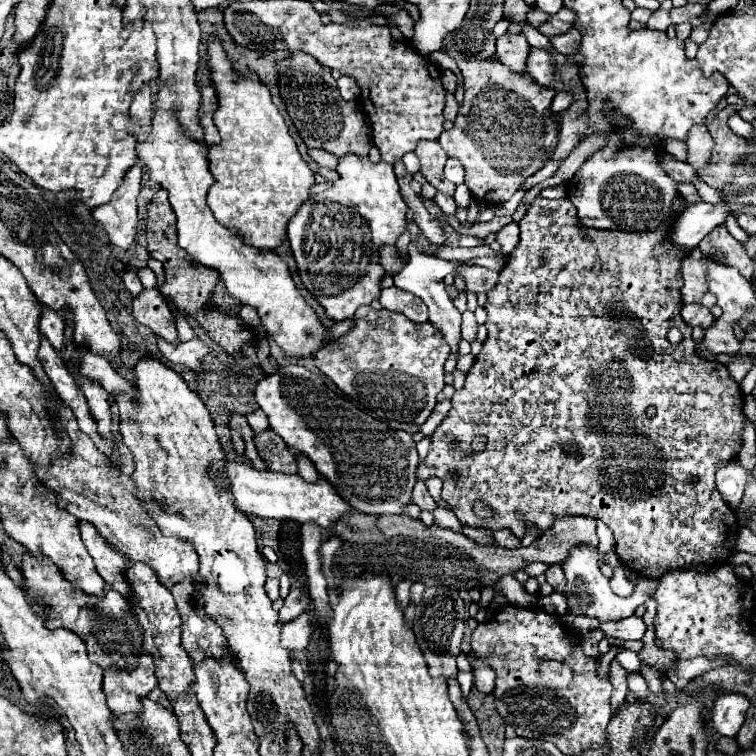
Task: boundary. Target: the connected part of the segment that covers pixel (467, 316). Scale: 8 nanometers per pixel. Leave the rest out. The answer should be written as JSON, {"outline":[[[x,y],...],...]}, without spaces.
{"outline":[[[471,311],[463,313],[463,323],[461,323],[461,335],[465,341],[473,343],[477,339],[477,321]]]}

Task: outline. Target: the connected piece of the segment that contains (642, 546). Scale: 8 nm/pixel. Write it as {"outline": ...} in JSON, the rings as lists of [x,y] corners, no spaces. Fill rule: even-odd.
{"outline":[[[677,195],[677,211],[669,211],[669,219],[657,227],[657,231],[645,233],[625,233],[625,231],[599,231],[589,229],[579,223],[573,203],[565,199],[535,199],[527,211],[527,215],[519,221],[521,241],[515,251],[509,255],[505,267],[499,273],[499,283],[487,293],[487,331],[489,337],[483,343],[481,353],[475,357],[475,365],[467,373],[465,387],[457,391],[451,399],[451,409],[441,425],[435,429],[431,437],[431,451],[425,461],[417,467],[417,479],[439,477],[443,481],[441,499],[449,503],[457,519],[475,529],[509,529],[517,539],[523,539],[529,527],[539,529],[541,537],[549,527],[553,527],[555,517],[565,515],[581,515],[601,519],[615,535],[617,553],[625,567],[633,569],[641,577],[659,579],[669,571],[685,569],[689,565],[701,565],[703,571],[709,571],[717,565],[723,565],[735,547],[735,537],[739,531],[737,517],[733,509],[727,507],[723,497],[715,487],[715,471],[725,467],[729,459],[735,459],[743,445],[743,393],[739,383],[729,375],[727,367],[717,361],[707,361],[695,351],[695,343],[691,339],[691,327],[681,319],[681,261],[691,253],[687,247],[677,247],[677,251],[669,251],[665,247],[665,231],[669,231],[669,223],[687,207],[683,195]],[[671,327],[679,327],[683,333],[683,341],[679,345],[671,345],[667,341],[667,331]],[[653,407],[655,413],[647,415],[647,409]],[[475,435],[487,437],[487,447],[481,453],[471,453],[471,441]],[[453,471],[461,475],[461,479],[453,479]],[[697,475],[699,481],[691,485],[687,479]],[[477,499],[485,499],[493,507],[491,519],[477,519],[473,513],[473,503]]]}

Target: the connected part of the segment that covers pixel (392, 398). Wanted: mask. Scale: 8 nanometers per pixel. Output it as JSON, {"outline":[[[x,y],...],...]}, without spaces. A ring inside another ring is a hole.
{"outline":[[[359,307],[353,321],[355,325],[349,333],[313,355],[315,367],[373,415],[423,425],[437,403],[437,393],[445,387],[443,365],[451,349],[441,331],[429,321],[413,323],[401,313],[375,311],[373,307]]]}

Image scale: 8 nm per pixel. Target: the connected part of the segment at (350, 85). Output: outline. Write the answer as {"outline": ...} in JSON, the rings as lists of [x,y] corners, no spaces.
{"outline":[[[337,79],[337,87],[339,87],[343,99],[355,99],[355,95],[361,93],[361,89],[357,87],[357,83],[353,79]]]}

